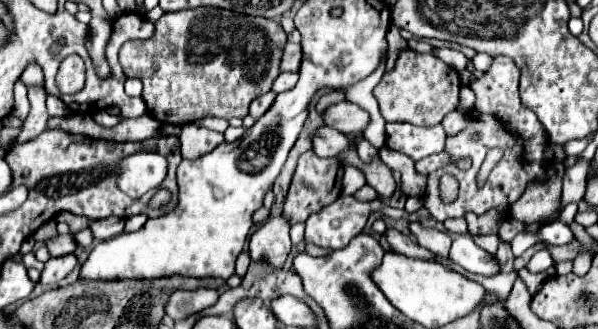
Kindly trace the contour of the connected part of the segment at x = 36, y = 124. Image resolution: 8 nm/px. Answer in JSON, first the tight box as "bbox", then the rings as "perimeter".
{"bbox":[17,87,49,143],"perimeter":[[[29,87],[29,99],[33,99],[33,105],[31,105],[31,113],[29,113],[27,121],[23,123],[23,129],[21,129],[17,143],[25,143],[47,129],[49,115],[45,109],[45,97],[47,95],[41,87]]]}

